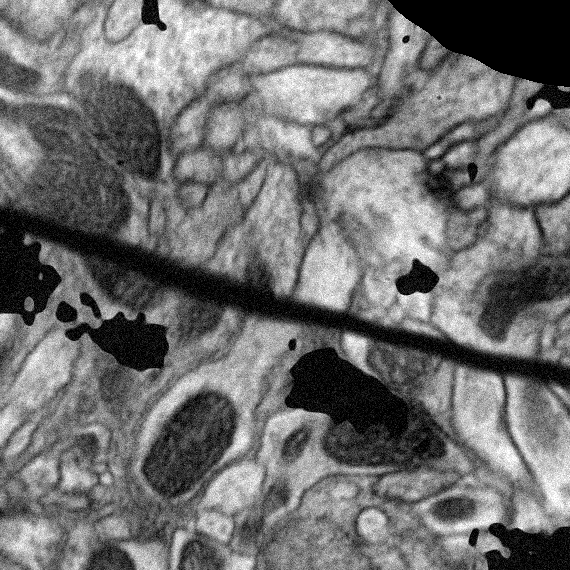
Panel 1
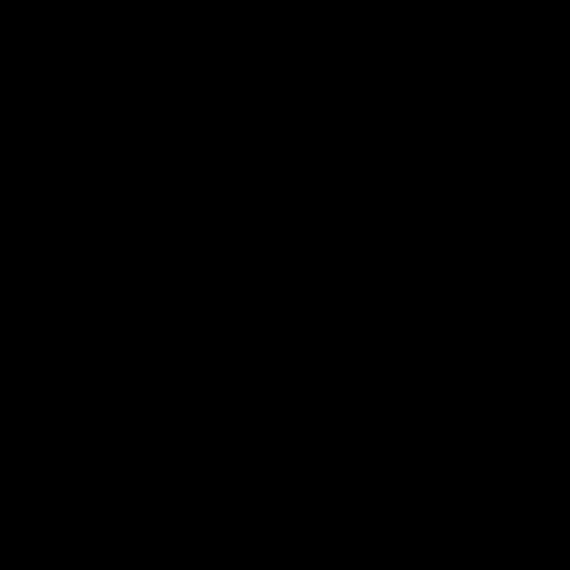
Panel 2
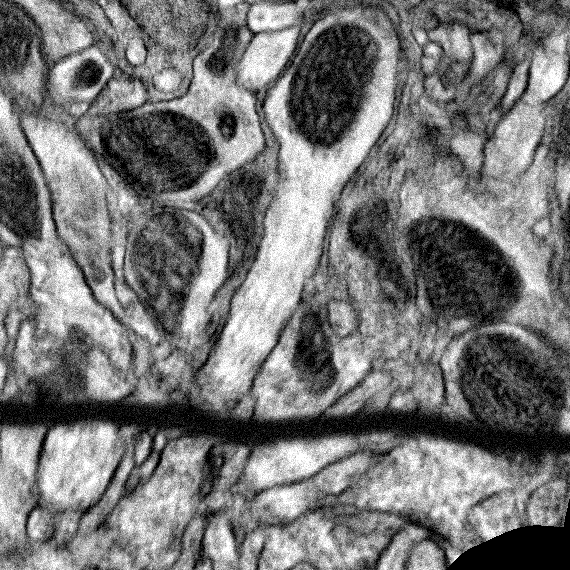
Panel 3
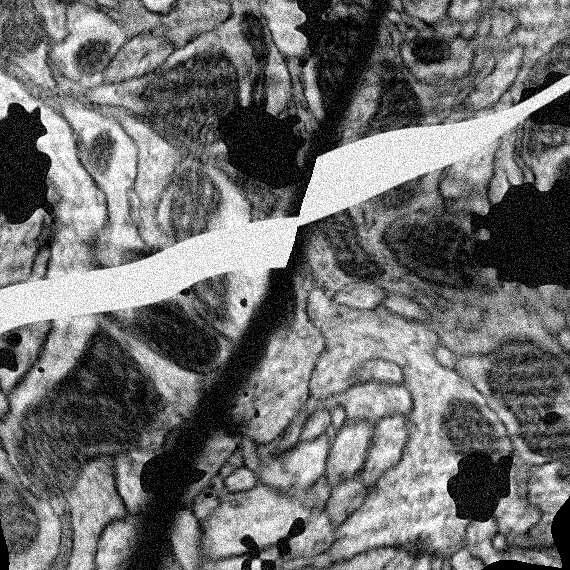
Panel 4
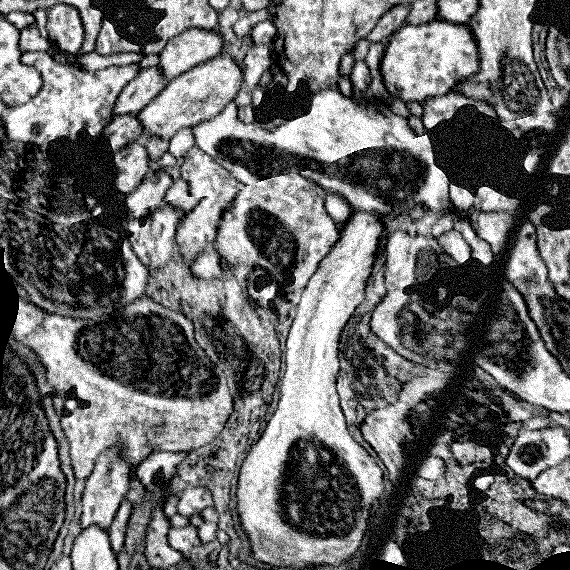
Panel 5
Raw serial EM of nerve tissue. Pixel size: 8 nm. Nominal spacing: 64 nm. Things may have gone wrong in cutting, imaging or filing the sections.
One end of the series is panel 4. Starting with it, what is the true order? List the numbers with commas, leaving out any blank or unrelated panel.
4, 1, 3, 5

